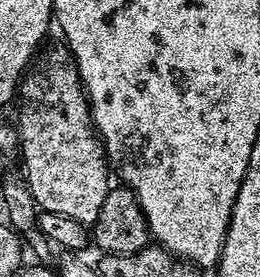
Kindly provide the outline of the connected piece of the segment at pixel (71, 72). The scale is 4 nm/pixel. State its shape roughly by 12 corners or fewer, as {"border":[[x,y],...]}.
{"border":[[69,47],[18,84],[24,180],[93,225],[112,168]]}

